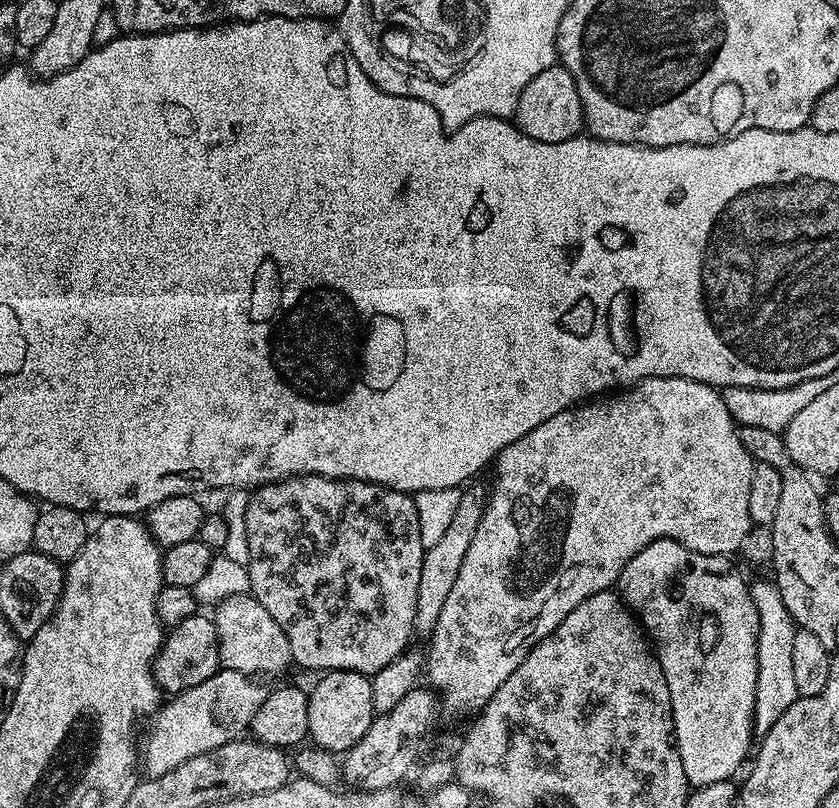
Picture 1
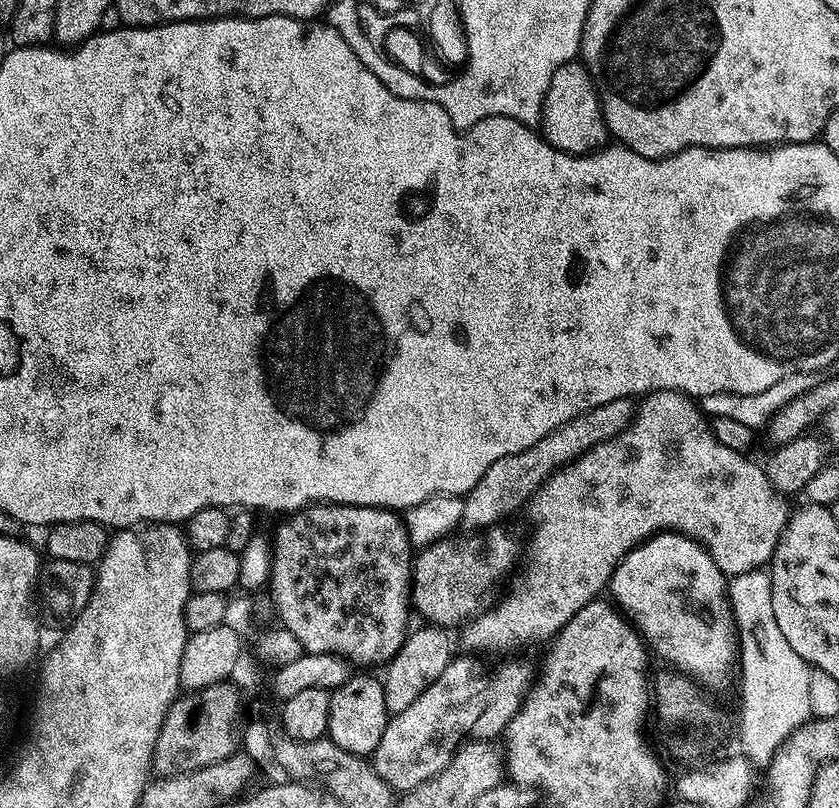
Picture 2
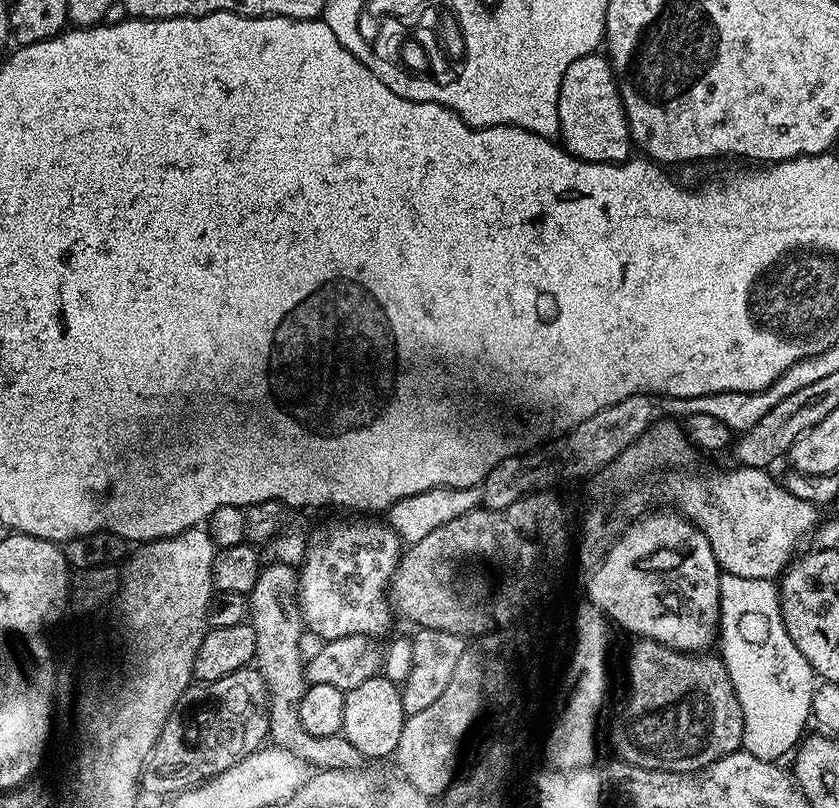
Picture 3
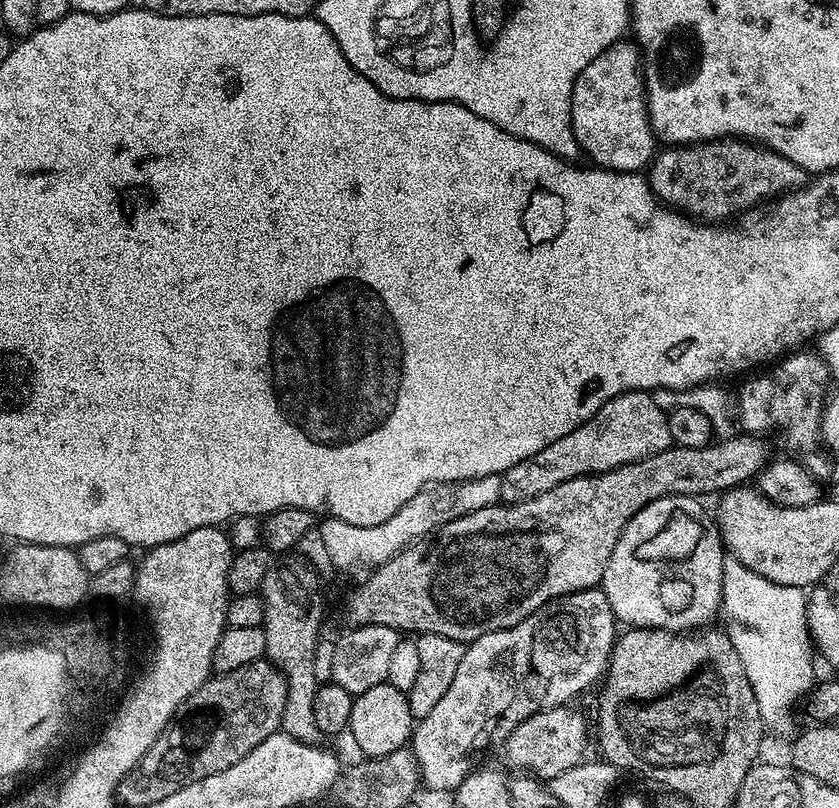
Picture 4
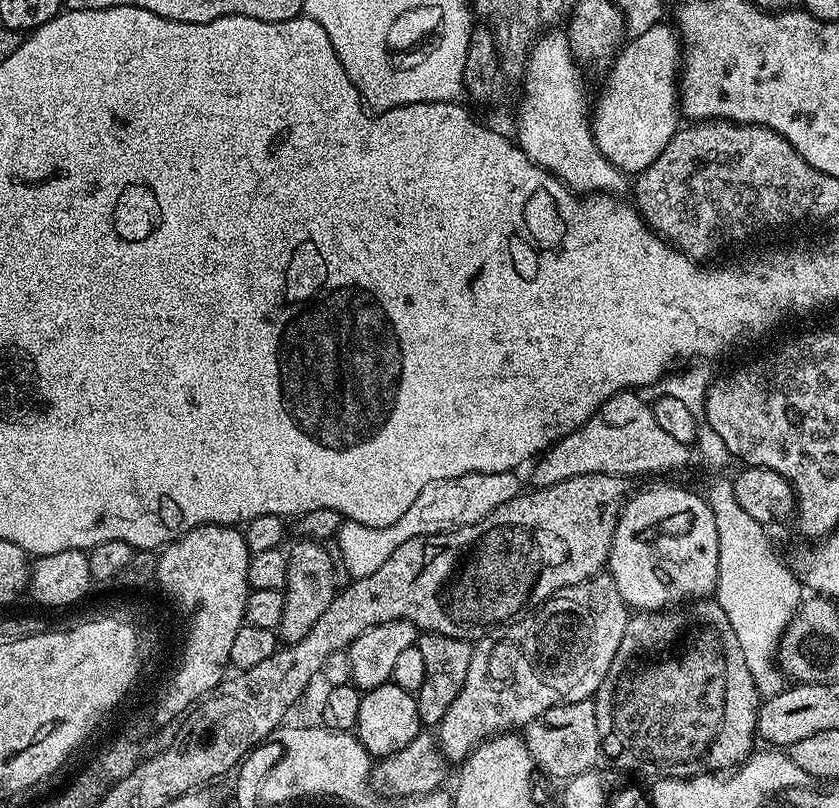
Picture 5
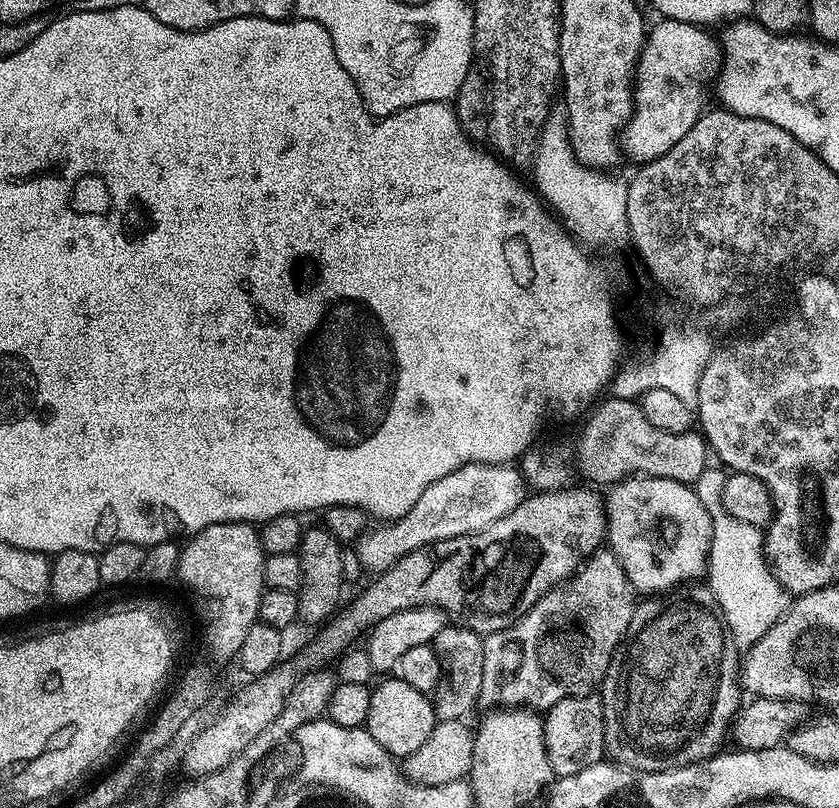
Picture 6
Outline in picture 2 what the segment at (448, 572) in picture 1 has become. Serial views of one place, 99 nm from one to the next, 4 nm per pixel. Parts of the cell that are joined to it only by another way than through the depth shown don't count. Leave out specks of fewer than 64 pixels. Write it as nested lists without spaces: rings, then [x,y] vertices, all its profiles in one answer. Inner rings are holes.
[[[623,396],[614,402],[606,402],[602,406],[583,412],[580,416],[575,416],[573,420],[556,429],[551,436],[542,438],[534,446],[518,454],[498,458],[498,462],[494,462],[494,466],[490,466],[490,470],[486,470],[486,474],[482,474],[482,478],[478,478],[478,482],[463,497],[460,528],[487,530],[499,525],[503,516],[510,515],[524,499],[525,503],[557,468],[575,460],[593,445],[616,436],[627,427],[633,415],[633,401]]]

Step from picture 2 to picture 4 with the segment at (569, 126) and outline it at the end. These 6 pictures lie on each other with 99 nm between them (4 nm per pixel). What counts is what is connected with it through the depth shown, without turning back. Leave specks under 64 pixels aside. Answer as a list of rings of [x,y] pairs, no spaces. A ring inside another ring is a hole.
[[[617,42],[598,54],[574,82],[572,91],[572,129],[580,151],[589,156],[593,165],[608,168],[611,172],[640,172],[649,167],[653,159],[652,127],[648,124],[648,106],[644,98],[642,56],[635,43]]]

